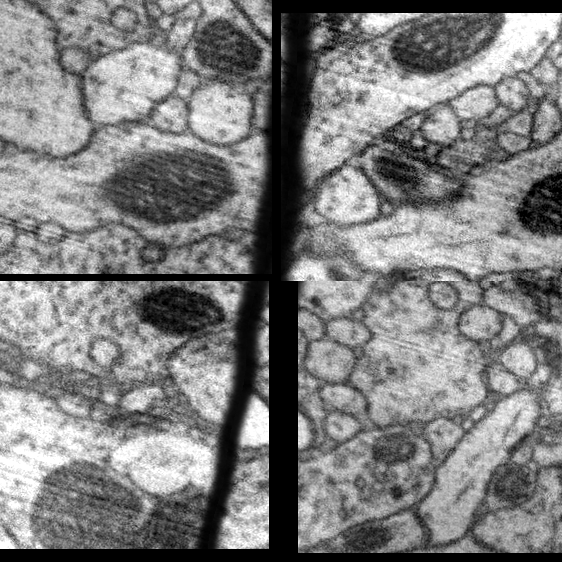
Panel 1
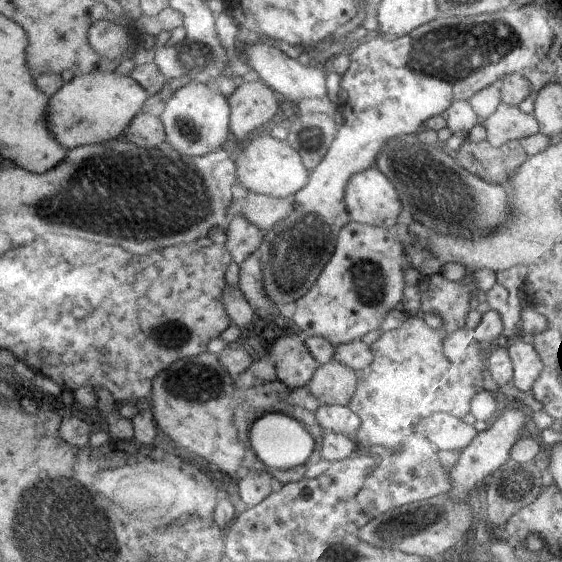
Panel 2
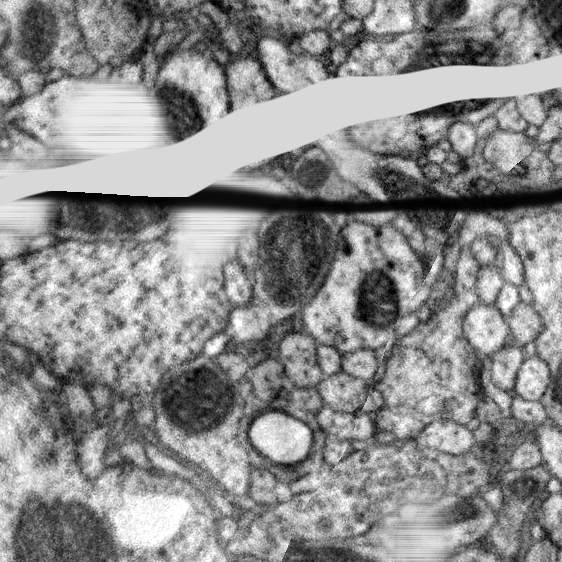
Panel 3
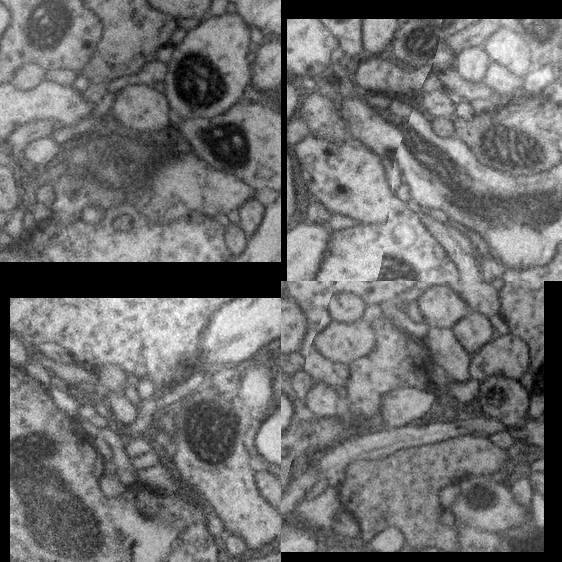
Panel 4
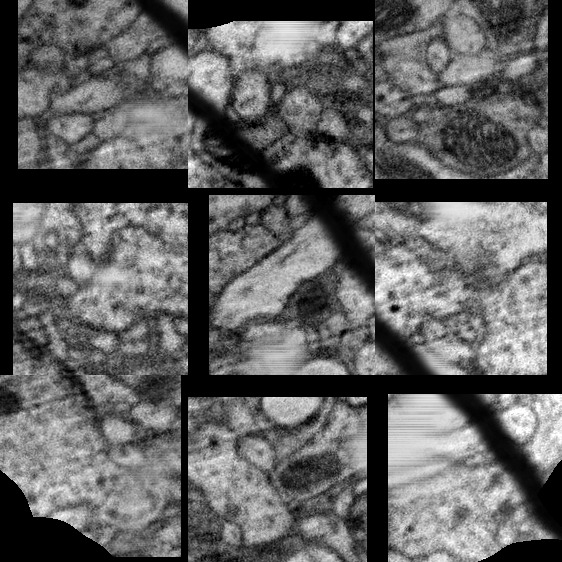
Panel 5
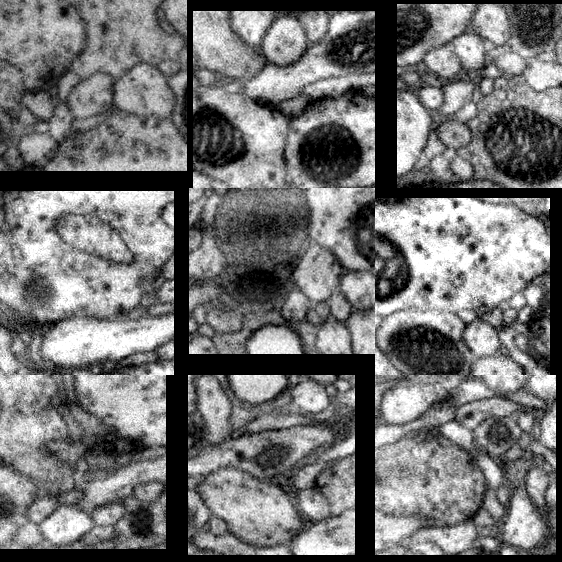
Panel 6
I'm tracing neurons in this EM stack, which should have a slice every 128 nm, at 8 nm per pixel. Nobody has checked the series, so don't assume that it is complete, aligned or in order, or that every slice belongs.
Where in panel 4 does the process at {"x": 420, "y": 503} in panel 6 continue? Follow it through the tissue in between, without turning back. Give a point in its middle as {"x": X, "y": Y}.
{"x": 403, "y": 491}

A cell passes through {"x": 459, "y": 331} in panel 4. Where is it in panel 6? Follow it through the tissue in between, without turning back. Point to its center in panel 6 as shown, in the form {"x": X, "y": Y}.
{"x": 483, "y": 339}

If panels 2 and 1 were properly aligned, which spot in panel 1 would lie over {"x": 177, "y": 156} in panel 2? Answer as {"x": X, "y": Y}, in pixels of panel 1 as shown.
{"x": 202, "y": 139}

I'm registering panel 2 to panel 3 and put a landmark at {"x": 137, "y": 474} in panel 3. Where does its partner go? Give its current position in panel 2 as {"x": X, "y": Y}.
{"x": 132, "y": 458}

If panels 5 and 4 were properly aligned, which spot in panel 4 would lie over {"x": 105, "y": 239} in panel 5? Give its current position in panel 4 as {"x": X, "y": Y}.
{"x": 74, "y": 231}

